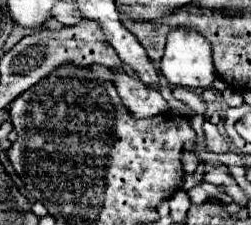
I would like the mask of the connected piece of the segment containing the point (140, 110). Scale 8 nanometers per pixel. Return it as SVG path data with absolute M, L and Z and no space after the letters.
M99 64L89 66L89 72L93 73L97 79L113 82L117 86L117 92L119 92L123 104L127 106L129 114L135 118L149 118L149 116L157 116L157 114L169 110L165 98L161 96L161 92L157 88L145 88L145 84L141 84L141 80L137 80L125 72L113 72Z

